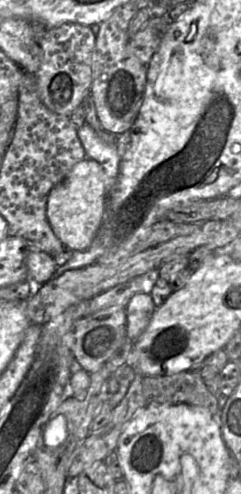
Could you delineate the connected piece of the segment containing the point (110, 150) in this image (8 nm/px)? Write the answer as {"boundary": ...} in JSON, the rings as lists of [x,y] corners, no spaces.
{"boundary":[[[88,124],[78,129],[79,140],[85,150],[86,158],[97,161],[106,174],[106,191],[108,196],[116,182],[121,157],[118,153],[119,144],[103,140]]]}

